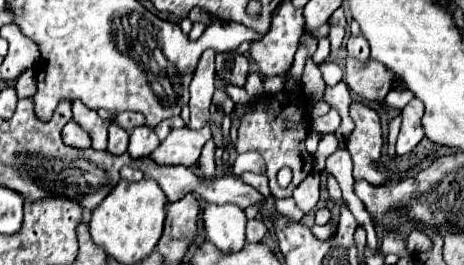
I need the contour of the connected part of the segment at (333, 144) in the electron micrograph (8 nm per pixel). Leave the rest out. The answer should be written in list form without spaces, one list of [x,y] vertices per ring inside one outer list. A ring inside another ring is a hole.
[[[323,133],[321,141],[319,141],[319,149],[315,153],[315,171],[323,171],[325,169],[325,159],[327,155],[331,155],[333,151],[339,149],[339,141],[333,133]]]

